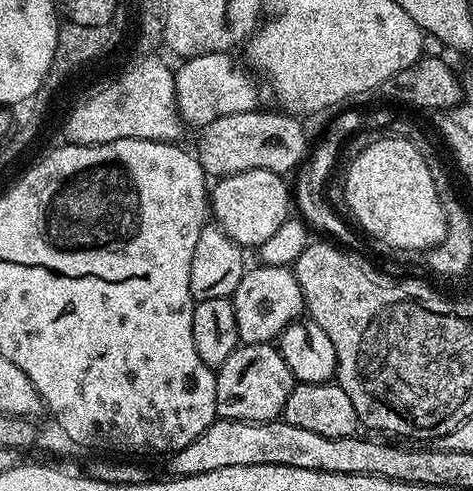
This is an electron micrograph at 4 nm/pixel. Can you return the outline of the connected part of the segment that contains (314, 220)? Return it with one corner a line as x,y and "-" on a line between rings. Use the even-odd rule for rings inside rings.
385,108
367,113
364,118
357,112
345,112
339,115
328,128
323,138
317,146
312,147
308,158
296,169
293,182
293,204
300,218
307,223
312,231
319,231
323,236
329,237
338,245
346,249
354,249
358,244
360,235
356,229
353,229
343,222
342,218
336,214
332,206
325,200
325,184
335,166
337,154
341,144
353,133
355,133
364,124
365,127
373,130
386,129
395,117
394,111

